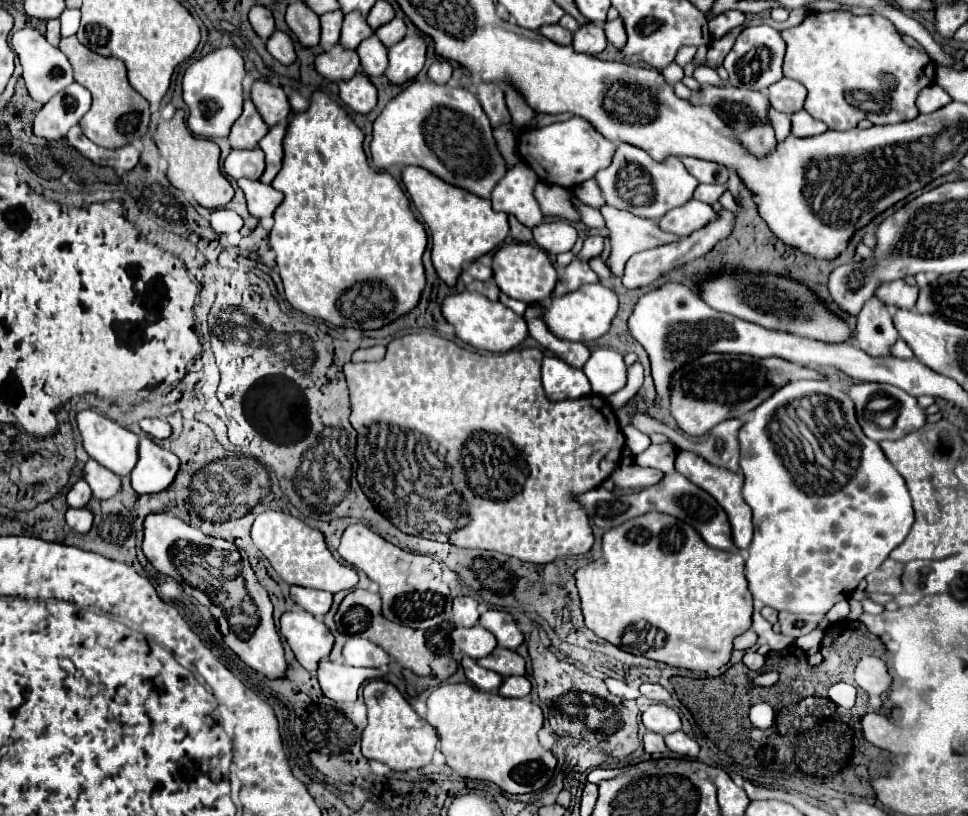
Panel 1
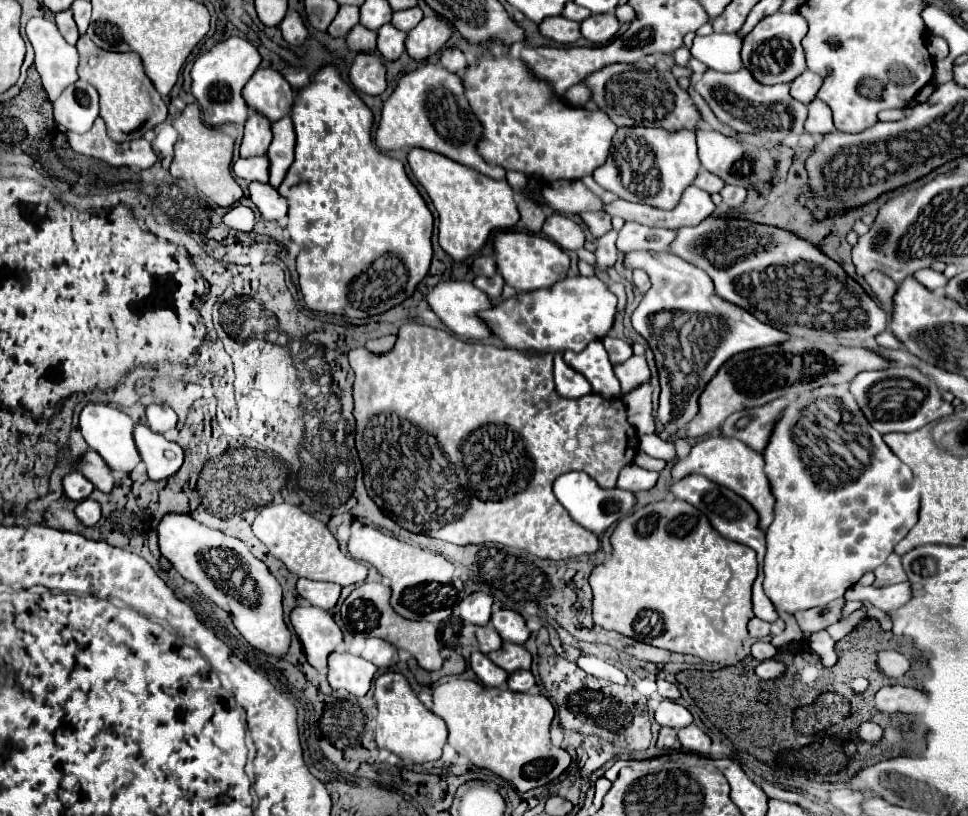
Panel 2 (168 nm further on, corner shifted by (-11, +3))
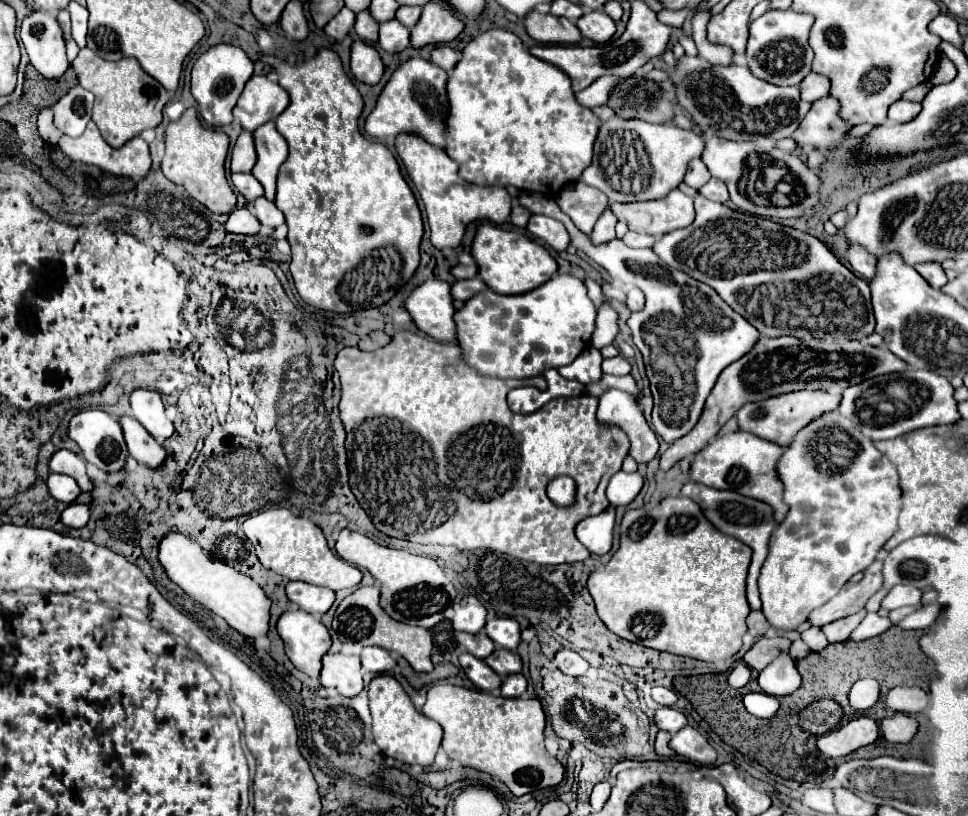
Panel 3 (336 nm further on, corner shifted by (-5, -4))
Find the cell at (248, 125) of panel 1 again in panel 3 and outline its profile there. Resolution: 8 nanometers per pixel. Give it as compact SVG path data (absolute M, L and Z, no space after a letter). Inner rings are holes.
M243 131L233 147L231 153L231 171L251 171L253 165L257 161L255 155L255 141L253 141L253 133Z

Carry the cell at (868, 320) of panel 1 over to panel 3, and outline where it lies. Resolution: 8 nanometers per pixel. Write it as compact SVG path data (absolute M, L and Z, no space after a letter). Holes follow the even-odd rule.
M849 247L847 249L847 261L851 263L853 271L863 277L867 283L875 277L875 263L877 259L873 255L869 255L865 249L861 247Z

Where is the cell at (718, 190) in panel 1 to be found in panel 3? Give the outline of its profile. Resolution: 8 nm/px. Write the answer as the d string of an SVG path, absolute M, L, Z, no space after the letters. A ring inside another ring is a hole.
M693 159L693 161L689 163L687 175L685 175L685 183L687 183L689 187L693 187L693 189L701 189L709 179L711 179L711 175L709 175L707 167L703 165L703 161L701 161L701 159Z

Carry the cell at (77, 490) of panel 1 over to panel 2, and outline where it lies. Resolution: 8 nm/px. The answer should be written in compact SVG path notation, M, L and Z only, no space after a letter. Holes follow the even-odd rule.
M69 472L63 478L63 492L67 498L79 502L83 498L89 498L93 486L85 480L85 476L81 476L81 472Z

